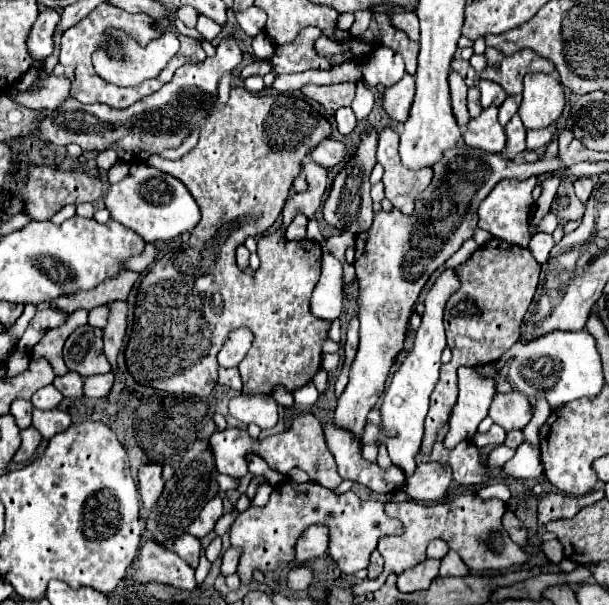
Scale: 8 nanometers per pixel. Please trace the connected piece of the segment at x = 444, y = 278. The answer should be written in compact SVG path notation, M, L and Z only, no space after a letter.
M443 270L433 288L429 290L425 298L425 314L421 320L421 326L415 334L415 344L399 370L393 374L391 386L383 398L381 406L381 420L383 428L389 432L387 436L387 450L389 458L395 466L399 466L405 476L411 476L415 470L415 454L421 448L423 440L423 422L429 410L429 396L439 380L439 368L441 368L441 352L445 350L445 328L443 328L443 310L449 296L459 288L459 280L453 270Z

